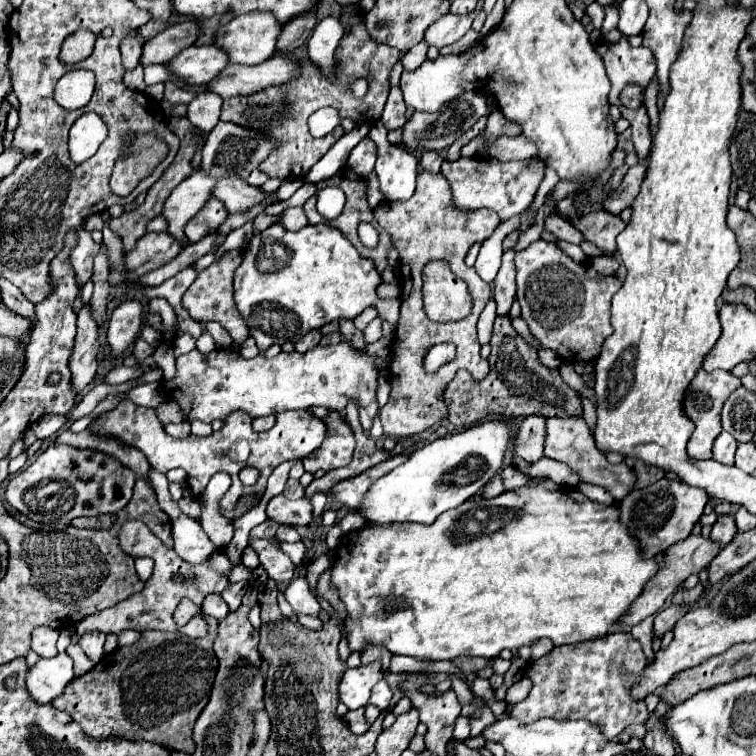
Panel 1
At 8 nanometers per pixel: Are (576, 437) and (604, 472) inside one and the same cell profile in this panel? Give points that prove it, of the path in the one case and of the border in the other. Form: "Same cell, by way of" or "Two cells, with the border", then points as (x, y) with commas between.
Same cell, by way of (585, 461)

